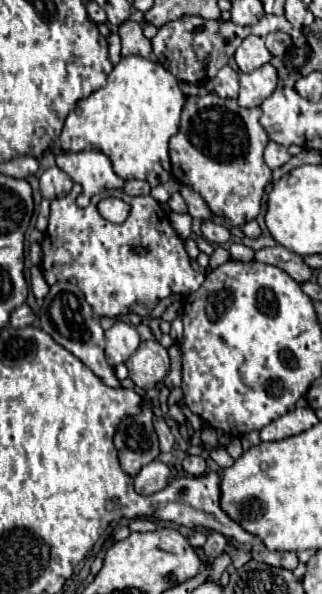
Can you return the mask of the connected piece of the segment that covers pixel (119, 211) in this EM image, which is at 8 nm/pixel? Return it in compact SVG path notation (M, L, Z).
M104 198L98 204L98 212L114 224L122 224L128 216L128 210L130 210L130 206L126 202L122 202L120 198Z

